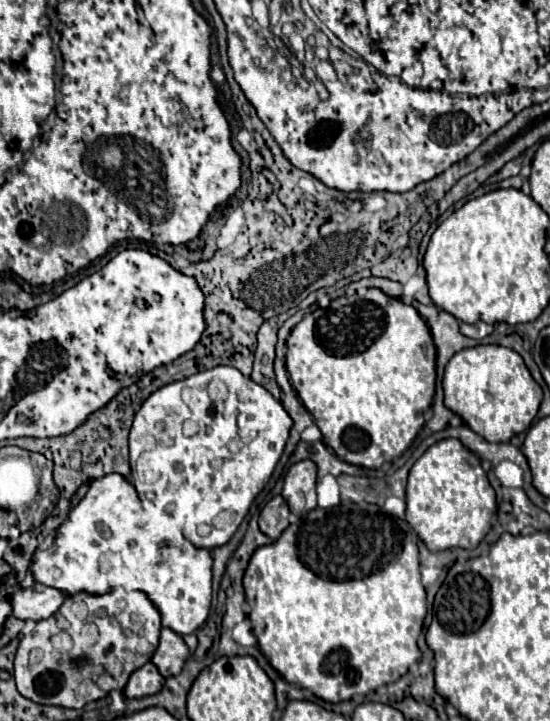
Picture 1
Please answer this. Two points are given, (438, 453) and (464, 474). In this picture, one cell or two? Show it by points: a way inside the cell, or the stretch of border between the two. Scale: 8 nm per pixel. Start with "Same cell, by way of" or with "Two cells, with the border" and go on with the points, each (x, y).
Same cell, by way of (448, 459)

